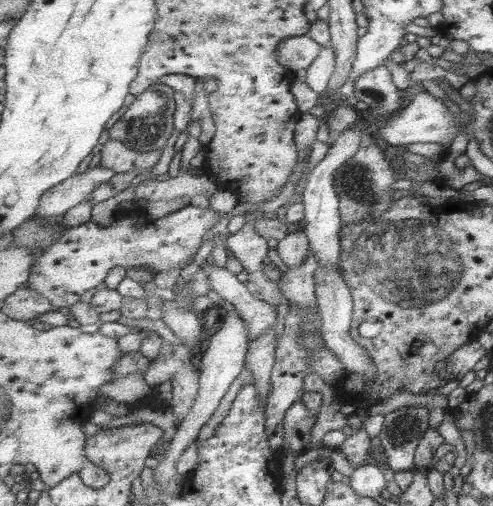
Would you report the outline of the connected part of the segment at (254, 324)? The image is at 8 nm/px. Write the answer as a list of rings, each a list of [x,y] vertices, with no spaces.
[[[207,259],[200,268],[209,273],[209,283],[212,290],[218,293],[225,301],[231,303],[239,316],[245,320],[250,334],[250,342],[255,340],[267,329],[275,326],[277,312],[269,303],[253,296],[246,286],[233,272],[226,267],[211,264]]]

